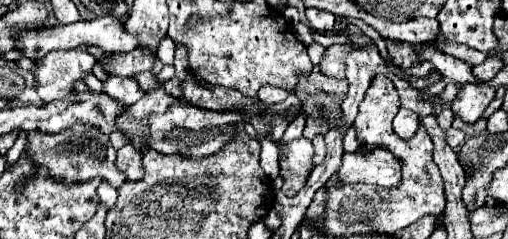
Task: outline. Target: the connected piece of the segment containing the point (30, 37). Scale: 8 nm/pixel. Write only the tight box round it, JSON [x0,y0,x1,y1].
[21,16,139,60]

